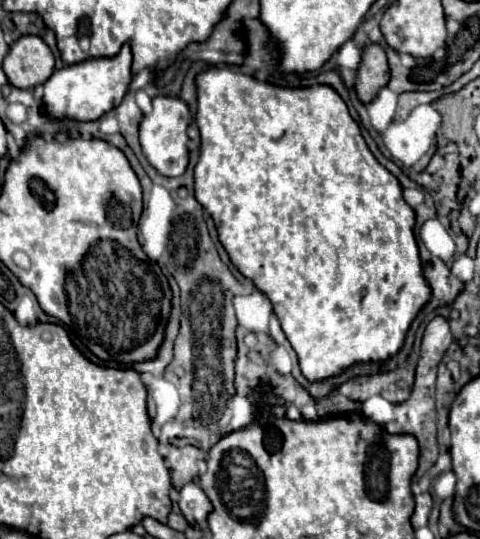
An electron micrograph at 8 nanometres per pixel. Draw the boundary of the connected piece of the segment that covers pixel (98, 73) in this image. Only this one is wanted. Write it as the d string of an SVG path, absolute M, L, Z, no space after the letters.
M125 44L121 52L113 58L91 58L79 64L55 70L55 74L43 84L41 112L49 118L67 118L75 122L93 122L103 114L121 104L127 88L131 84L131 50Z

